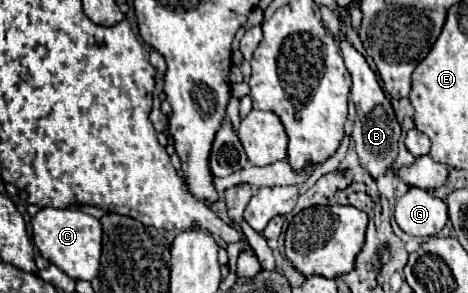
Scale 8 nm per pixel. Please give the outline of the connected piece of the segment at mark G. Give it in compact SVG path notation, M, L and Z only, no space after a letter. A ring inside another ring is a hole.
M411 187L395 205L395 221L407 235L437 235L447 223L447 205L425 189Z

